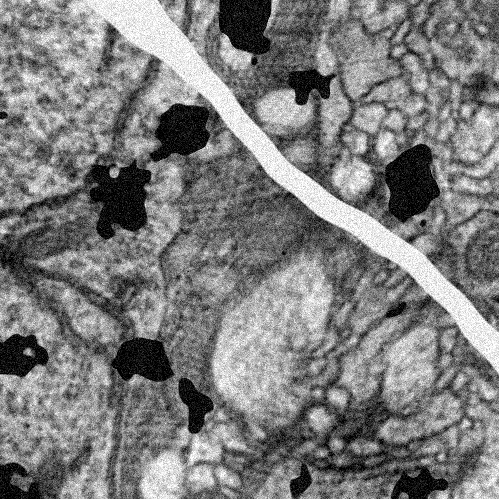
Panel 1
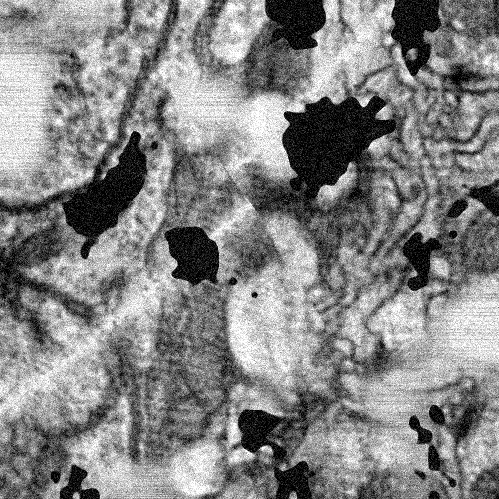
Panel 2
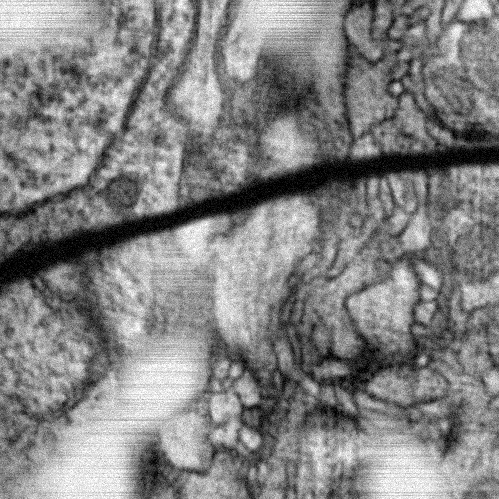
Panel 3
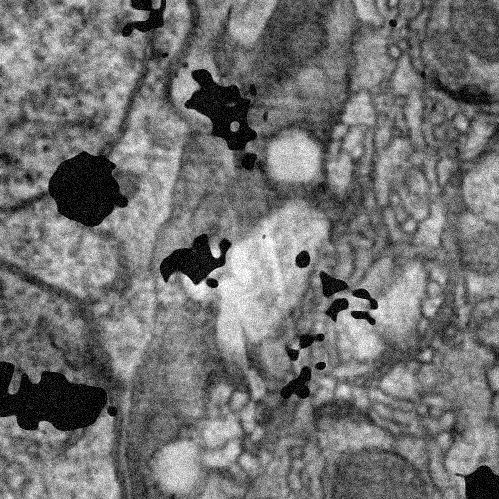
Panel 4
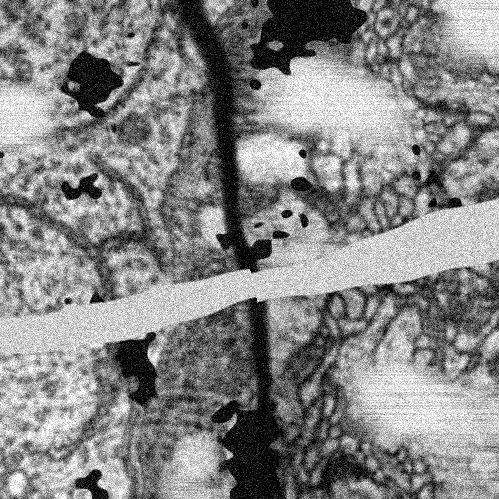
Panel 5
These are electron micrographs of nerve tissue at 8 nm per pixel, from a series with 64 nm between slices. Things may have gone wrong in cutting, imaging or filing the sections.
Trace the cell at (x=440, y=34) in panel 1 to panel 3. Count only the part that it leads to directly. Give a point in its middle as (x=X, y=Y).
(x=472, y=80)

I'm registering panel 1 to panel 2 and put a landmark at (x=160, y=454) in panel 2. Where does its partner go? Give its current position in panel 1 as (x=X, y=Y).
(x=132, y=468)

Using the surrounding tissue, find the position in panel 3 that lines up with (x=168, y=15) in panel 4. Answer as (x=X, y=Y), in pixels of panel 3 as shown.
(x=172, y=11)

